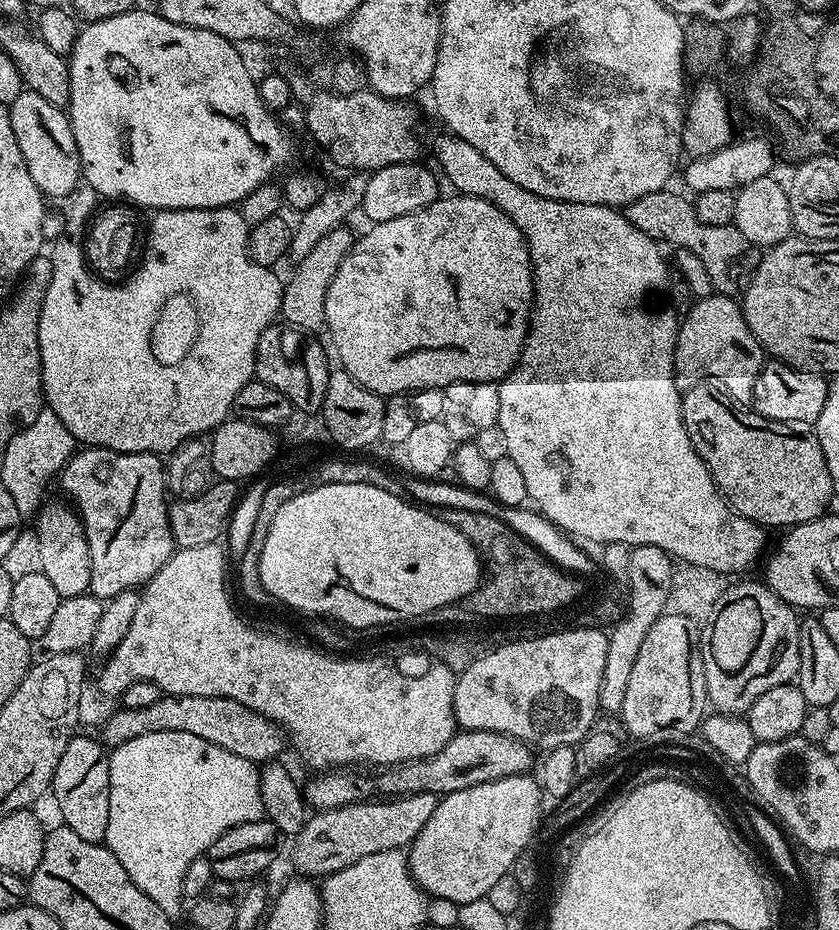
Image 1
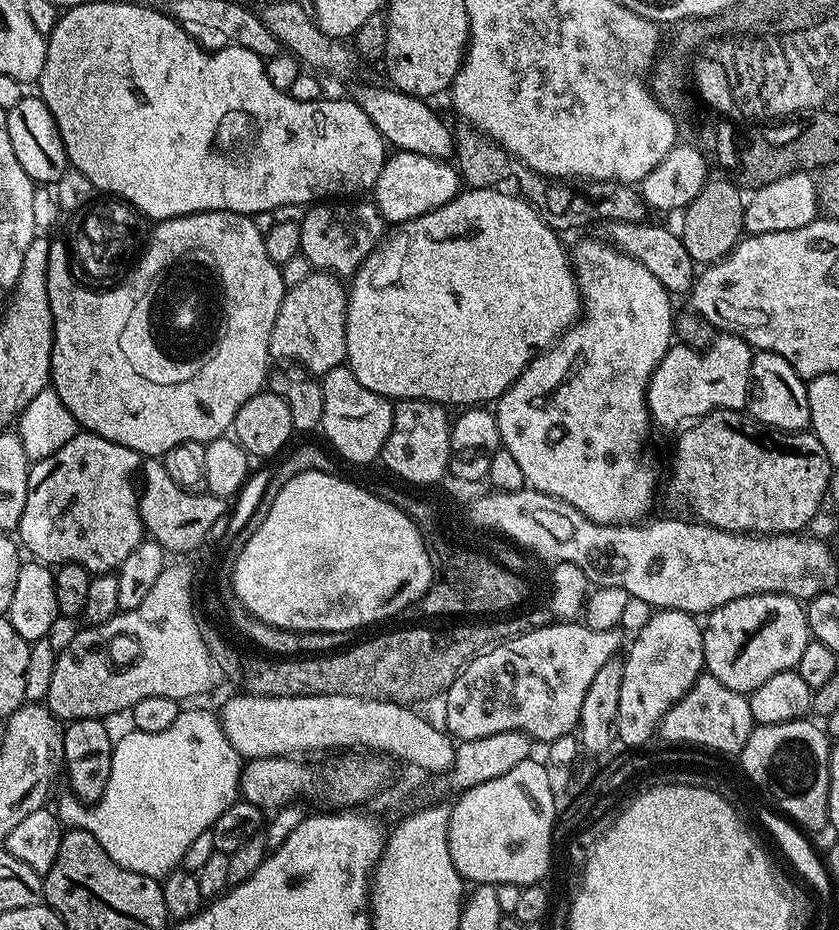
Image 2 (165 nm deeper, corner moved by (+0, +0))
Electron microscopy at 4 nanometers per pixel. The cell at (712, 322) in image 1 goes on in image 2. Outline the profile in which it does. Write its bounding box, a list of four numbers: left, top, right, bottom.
[648,334,753,429]

